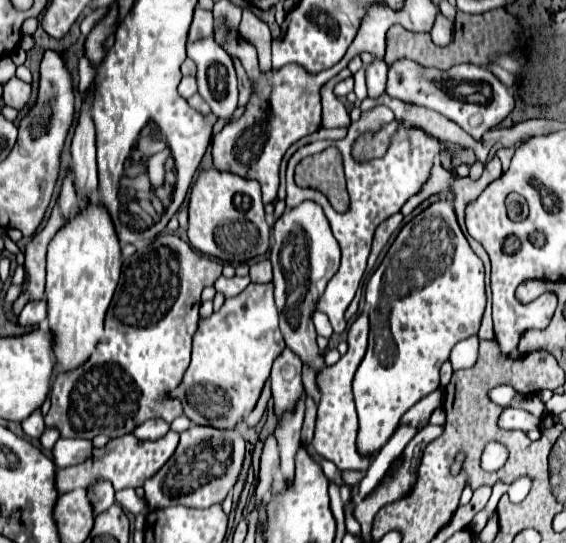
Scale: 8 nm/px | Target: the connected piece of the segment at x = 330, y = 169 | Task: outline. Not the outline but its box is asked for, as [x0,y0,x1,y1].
[295,147,349,213]

